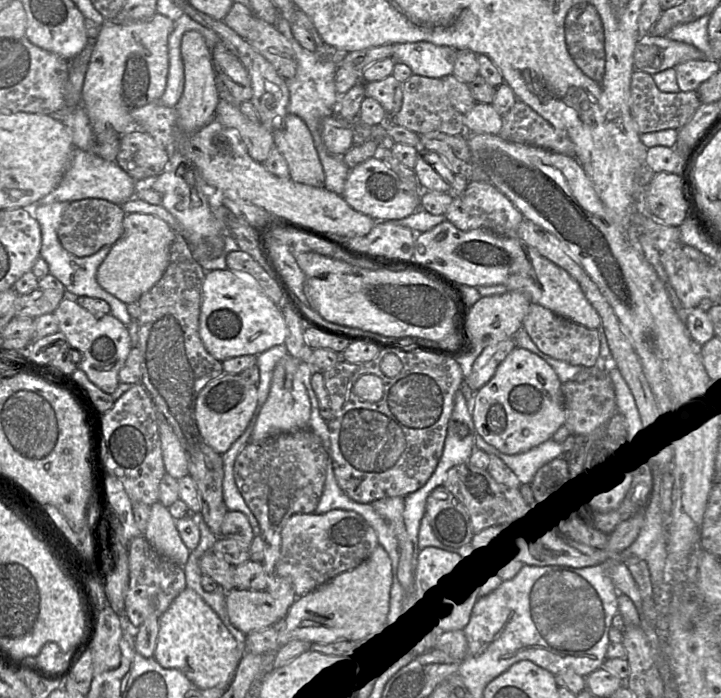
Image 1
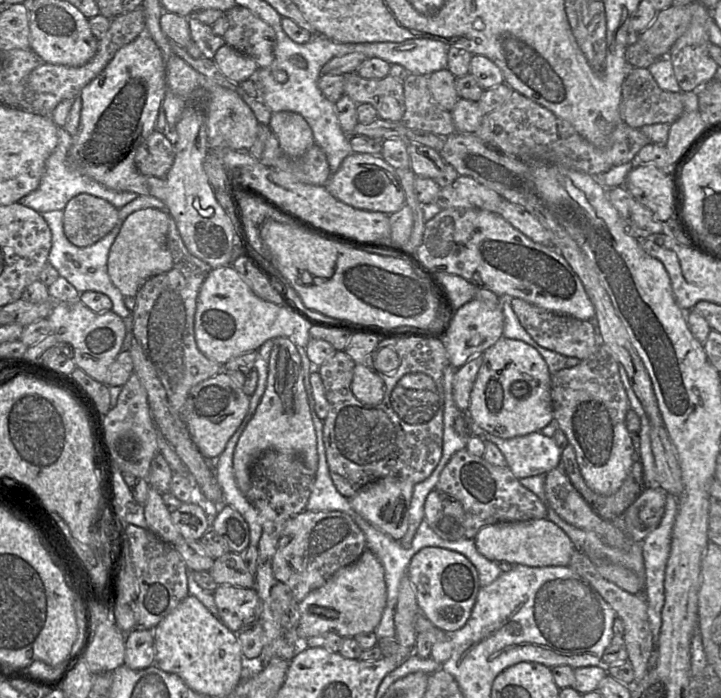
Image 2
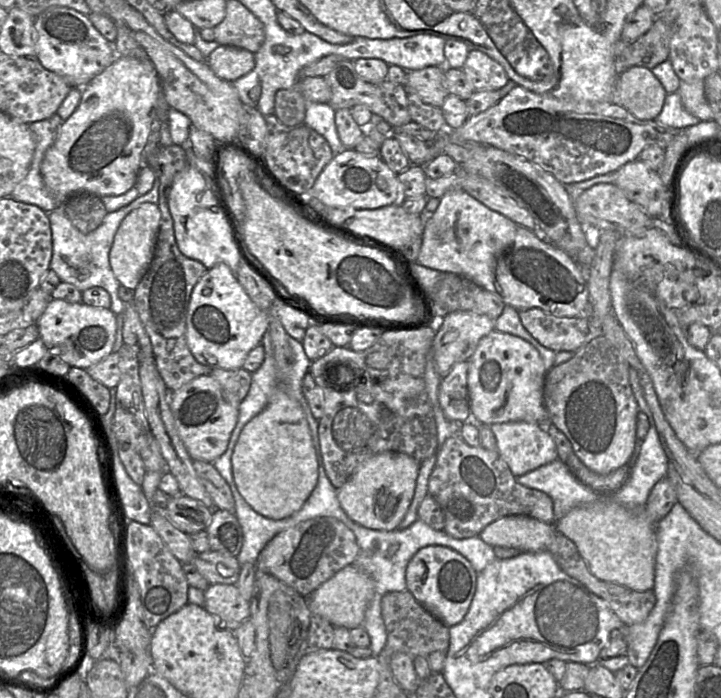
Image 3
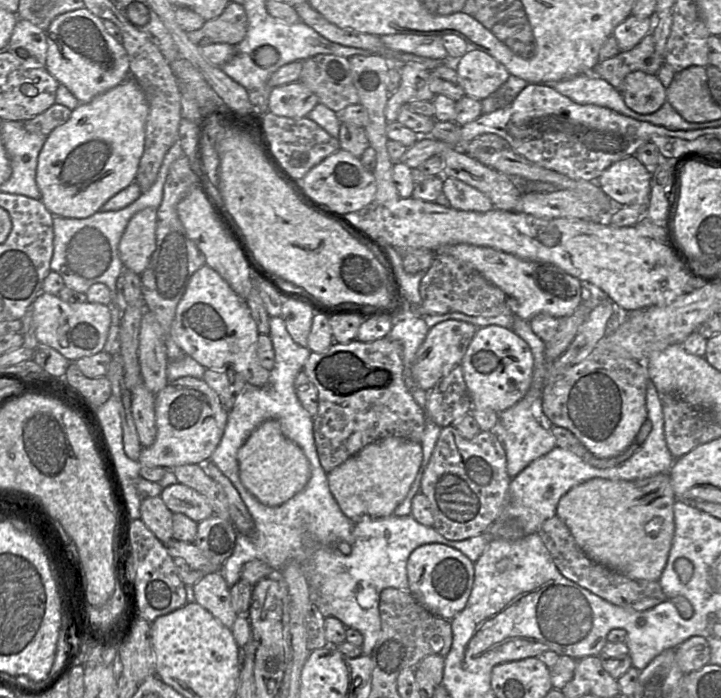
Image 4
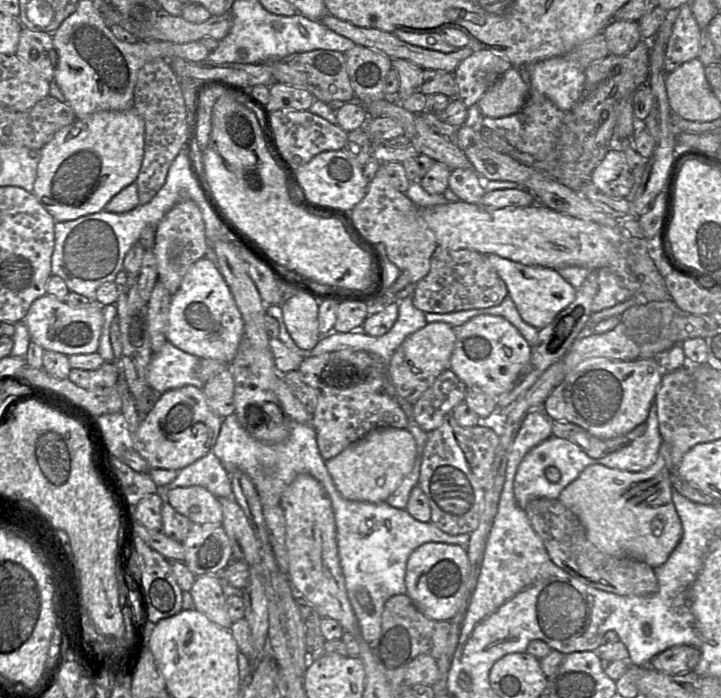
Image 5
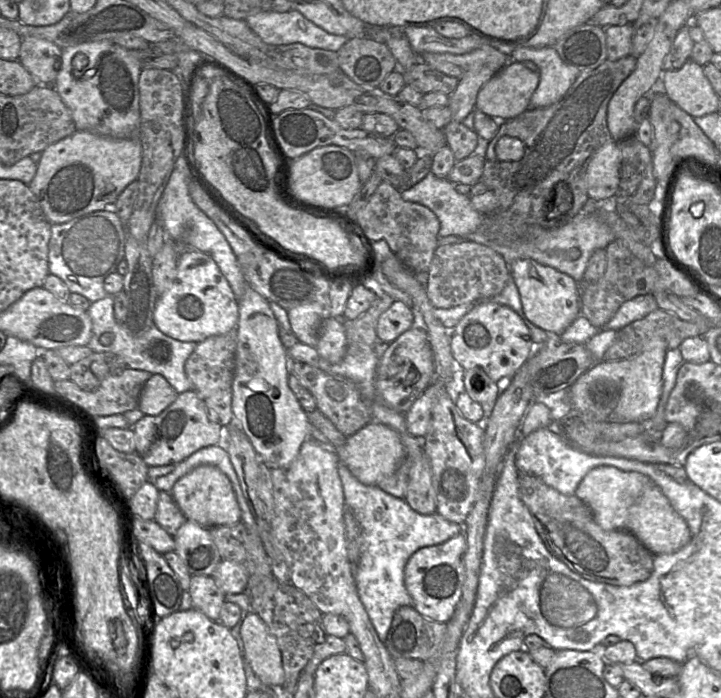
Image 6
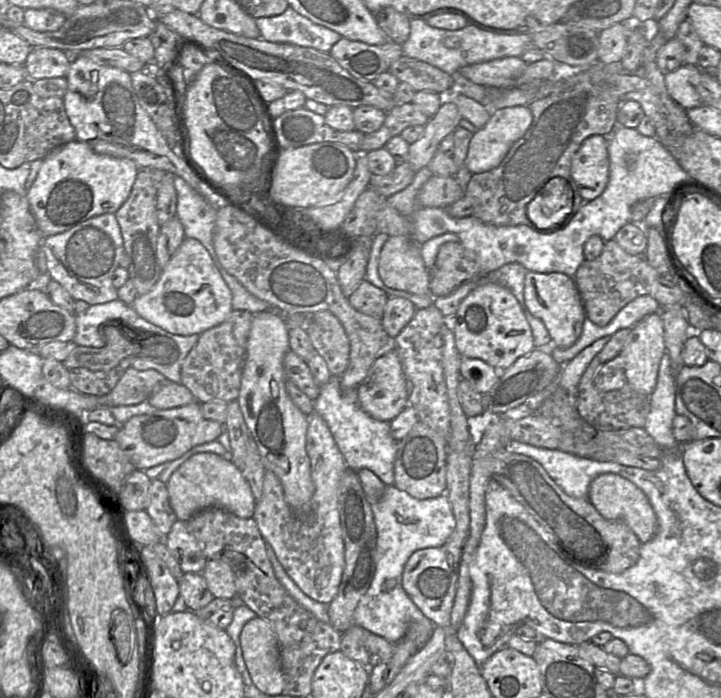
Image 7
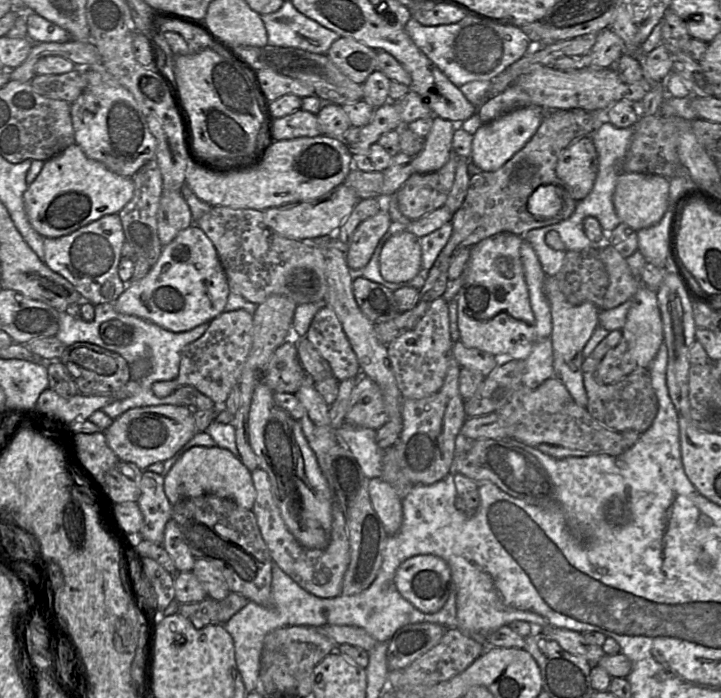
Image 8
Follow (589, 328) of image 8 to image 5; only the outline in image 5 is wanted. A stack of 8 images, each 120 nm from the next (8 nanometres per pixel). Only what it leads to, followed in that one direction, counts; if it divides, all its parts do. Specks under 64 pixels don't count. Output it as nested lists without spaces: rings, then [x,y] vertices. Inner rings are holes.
[[[495,254],[486,256],[497,274],[505,282],[508,295],[512,298],[522,320],[538,330],[547,326],[575,299],[576,289],[557,270],[523,265]]]

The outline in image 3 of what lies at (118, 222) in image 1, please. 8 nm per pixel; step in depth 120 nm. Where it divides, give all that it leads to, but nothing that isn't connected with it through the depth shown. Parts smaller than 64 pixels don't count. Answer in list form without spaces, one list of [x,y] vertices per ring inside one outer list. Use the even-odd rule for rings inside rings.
[[[75,194],[62,205],[71,223],[83,234],[97,229],[107,215],[101,198],[93,194]]]

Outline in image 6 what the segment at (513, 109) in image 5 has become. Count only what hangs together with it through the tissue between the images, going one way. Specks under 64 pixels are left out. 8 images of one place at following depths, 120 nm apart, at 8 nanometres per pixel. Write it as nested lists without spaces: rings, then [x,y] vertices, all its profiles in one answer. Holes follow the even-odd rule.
[[[510,60],[479,90],[475,107],[498,121],[513,119],[530,108],[530,99],[538,83],[538,71],[528,69],[522,62]]]

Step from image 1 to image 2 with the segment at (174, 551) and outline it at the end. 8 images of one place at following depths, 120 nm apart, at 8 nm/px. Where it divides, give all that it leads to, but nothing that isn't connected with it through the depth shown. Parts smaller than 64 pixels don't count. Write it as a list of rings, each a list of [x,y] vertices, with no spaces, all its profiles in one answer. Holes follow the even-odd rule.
[[[149,486],[147,501],[144,505],[147,528],[163,541],[174,545],[182,535],[171,519],[171,513],[163,502],[162,495]]]

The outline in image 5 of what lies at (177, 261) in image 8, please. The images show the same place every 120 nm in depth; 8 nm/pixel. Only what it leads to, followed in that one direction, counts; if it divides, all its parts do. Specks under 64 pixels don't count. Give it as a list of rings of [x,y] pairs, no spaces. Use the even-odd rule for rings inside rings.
[[[207,257],[197,260],[185,274],[169,309],[167,341],[199,358],[230,364],[244,332],[244,321],[234,297],[216,263]]]

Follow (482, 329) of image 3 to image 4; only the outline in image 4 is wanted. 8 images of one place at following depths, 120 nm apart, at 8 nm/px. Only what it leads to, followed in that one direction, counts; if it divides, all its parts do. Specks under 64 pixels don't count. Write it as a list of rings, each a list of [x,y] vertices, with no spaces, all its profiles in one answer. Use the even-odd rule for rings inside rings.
[[[452,319],[442,321],[429,328],[410,368],[413,382],[424,391],[431,390],[454,367],[461,364],[476,331],[477,327],[475,325]]]

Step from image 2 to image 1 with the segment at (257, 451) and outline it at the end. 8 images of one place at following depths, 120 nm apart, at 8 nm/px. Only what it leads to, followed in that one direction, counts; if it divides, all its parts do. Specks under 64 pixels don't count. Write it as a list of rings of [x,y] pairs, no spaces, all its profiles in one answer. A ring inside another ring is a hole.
[[[287,353],[276,364],[269,395],[258,415],[249,442],[259,442],[271,435],[310,427],[311,405],[298,369],[299,361]]]

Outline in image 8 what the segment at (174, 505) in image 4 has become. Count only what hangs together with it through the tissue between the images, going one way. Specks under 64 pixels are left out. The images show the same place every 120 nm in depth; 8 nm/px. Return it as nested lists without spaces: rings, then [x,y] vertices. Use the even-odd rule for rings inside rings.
[[[194,446],[187,450],[164,477],[164,492],[171,505],[184,498],[212,494],[251,510],[256,499],[252,472],[229,450],[218,446]]]

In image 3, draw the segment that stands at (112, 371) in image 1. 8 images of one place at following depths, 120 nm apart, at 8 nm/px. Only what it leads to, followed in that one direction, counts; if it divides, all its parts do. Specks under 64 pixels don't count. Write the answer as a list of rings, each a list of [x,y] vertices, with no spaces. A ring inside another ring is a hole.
[[[52,298],[36,325],[45,346],[58,348],[57,355],[71,367],[87,369],[107,357],[113,350],[117,329],[116,315],[110,308],[71,303]]]

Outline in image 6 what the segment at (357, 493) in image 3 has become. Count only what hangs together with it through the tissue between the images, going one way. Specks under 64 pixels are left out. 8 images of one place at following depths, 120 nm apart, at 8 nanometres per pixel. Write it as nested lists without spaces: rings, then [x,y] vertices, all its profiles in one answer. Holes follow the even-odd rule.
[[[369,423],[354,435],[347,437],[336,451],[339,461],[364,485],[376,485],[392,475],[405,458],[405,447],[393,428],[381,423]]]

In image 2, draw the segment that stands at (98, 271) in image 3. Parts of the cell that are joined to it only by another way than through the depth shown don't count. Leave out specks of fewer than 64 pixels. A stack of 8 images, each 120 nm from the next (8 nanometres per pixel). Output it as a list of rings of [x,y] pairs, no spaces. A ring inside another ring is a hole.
[[[123,207],[118,210],[118,221],[115,227],[102,239],[97,241],[91,246],[88,247],[77,247],[69,242],[65,236],[63,230],[63,217],[61,219],[59,215],[58,222],[55,223],[55,220],[52,220],[51,226],[53,228],[53,250],[55,251],[55,259],[57,265],[61,268],[60,270],[54,265],[53,267],[57,270],[60,277],[66,279],[75,289],[83,293],[85,291],[95,291],[100,292],[108,296],[112,302],[112,311],[121,318],[126,318],[131,315],[131,312],[124,305],[123,298],[124,296],[118,290],[118,288],[112,283],[108,272],[107,272],[107,261],[110,248],[118,235],[121,226],[125,219],[127,218],[126,213],[123,213]],[[57,251],[62,252],[66,257],[69,257],[69,260],[57,259]]]

